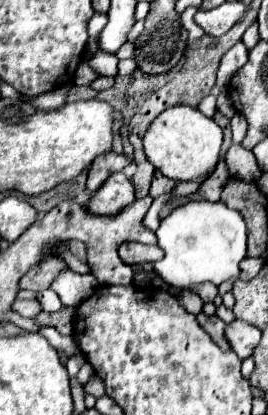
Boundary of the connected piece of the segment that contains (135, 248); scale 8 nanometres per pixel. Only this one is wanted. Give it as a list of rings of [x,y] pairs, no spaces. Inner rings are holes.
[[[124,242],[118,250],[120,258],[124,264],[138,264],[144,266],[148,262],[156,262],[160,258],[164,258],[164,250],[160,246],[146,246],[140,242]]]

